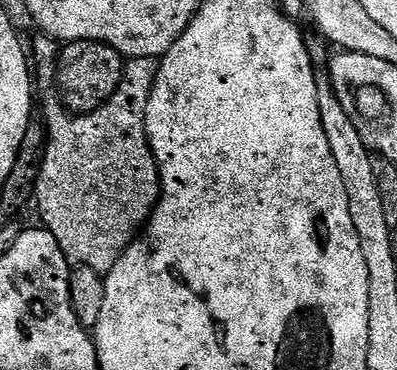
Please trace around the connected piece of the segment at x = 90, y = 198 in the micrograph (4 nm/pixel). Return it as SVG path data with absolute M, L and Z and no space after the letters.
M138 57L130 59L124 65L124 82L120 88L114 93L114 97L110 97L110 101L106 101L96 111L92 111L88 115L73 115L69 113L64 104L54 94L51 86L39 88L38 91L38 107L44 110L42 122L46 128L46 142L44 145L44 159L40 162L40 176L36 182L36 193L34 196L34 207L40 210L40 219L43 226L54 237L54 241L58 241L58 245L62 249L62 253L68 259L69 264L76 267L85 267L86 269L94 269L94 273L105 276L110 269L114 269L114 265L118 265L118 257L122 257L122 253L126 253L126 249L131 243L137 242L139 233L142 228L151 219L153 211L156 210L156 202L160 200L160 170L156 168L156 158L150 149L150 141L146 133L146 105L150 101L150 93L154 89L154 81L158 77L158 69L160 68L157 60L150 57Z

